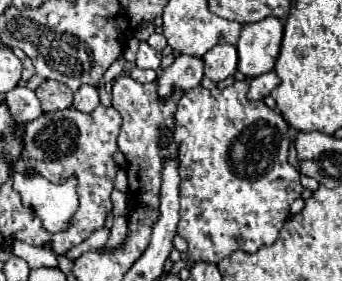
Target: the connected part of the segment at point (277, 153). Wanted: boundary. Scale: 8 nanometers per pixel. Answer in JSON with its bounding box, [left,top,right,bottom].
[175,80,303,264]

